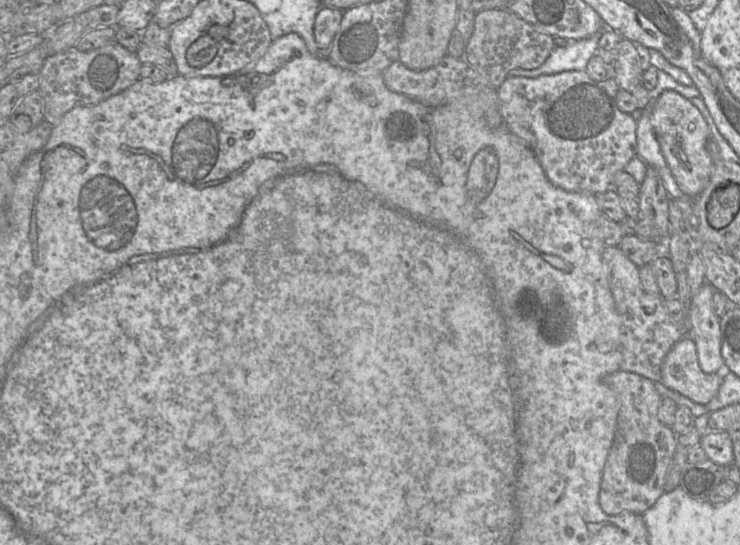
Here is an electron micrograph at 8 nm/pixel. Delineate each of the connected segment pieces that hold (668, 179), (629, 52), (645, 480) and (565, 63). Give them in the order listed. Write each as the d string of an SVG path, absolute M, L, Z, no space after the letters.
M645 106L642 115L637 121L636 129L636 156L641 158L647 166L654 167L660 174L663 185L671 199L691 197L685 195L678 187L661 151L651 123L650 112L654 106Z
M622 38L618 44L618 57L610 68L611 76L614 77L620 89L631 93L642 86L644 71L640 68L636 46L630 40Z
M617 370L604 378L617 400L612 445L601 475L598 501L607 515L643 514L665 493L667 469L676 452L677 434L658 417L662 396L654 382L639 374Z
M596 33L589 38L568 40L565 46L555 46L540 67L532 70L517 68L508 72L508 77L535 78L564 71L585 70L590 58L596 55L599 39L600 33Z

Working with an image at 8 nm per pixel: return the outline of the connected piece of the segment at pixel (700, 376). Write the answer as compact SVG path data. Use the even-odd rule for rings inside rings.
M690 336L673 345L662 365L662 384L698 404L707 405L717 395L722 380L722 373L702 371Z

